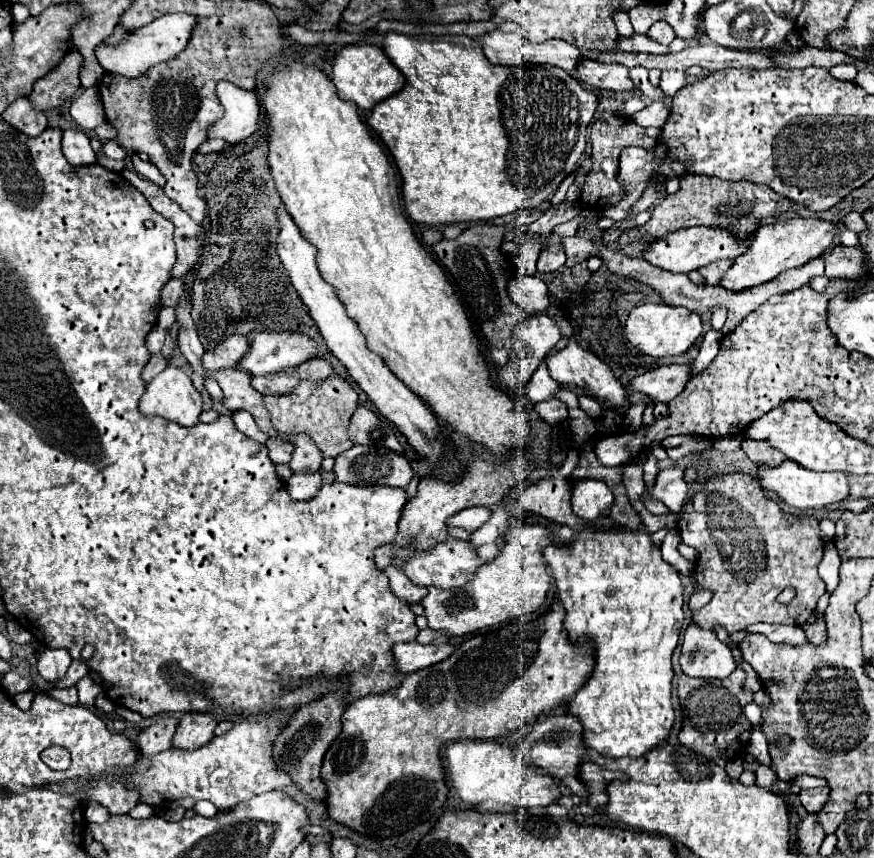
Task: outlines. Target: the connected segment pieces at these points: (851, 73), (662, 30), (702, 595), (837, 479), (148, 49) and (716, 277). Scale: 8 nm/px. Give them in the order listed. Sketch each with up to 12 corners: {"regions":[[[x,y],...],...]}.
{"regions":[[[834,66],[830,74],[840,80],[854,80],[856,66]],[[656,22],[648,36],[670,44],[676,36],[668,22]],[[696,590],[689,600],[691,612],[706,605],[712,594],[706,590]],[[790,462],[758,466],[756,482],[796,512],[848,496],[844,472]],[[164,14],[116,46],[96,46],[106,72],[126,78],[172,60],[198,20]],[[718,260],[698,270],[706,284],[720,284],[730,260]]]}

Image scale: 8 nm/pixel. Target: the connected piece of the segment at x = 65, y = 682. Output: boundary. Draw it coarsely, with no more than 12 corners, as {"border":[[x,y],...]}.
{"border":[[72,660],[66,676],[58,682],[60,688],[74,686],[88,674],[82,660]]}

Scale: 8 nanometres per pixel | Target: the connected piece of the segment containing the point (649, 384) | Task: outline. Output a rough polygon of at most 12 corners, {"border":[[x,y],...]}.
{"border":[[660,366],[630,386],[652,400],[676,398],[690,366]]}

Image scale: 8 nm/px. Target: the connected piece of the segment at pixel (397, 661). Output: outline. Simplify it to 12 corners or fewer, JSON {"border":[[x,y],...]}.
{"border":[[394,644],[398,674],[446,660],[452,644]]}

